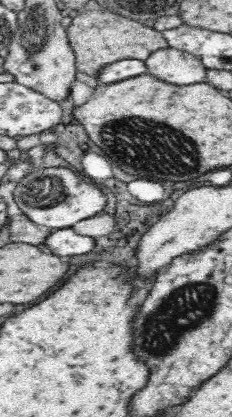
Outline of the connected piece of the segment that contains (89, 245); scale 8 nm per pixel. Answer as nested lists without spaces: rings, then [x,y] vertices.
[[[72,228],[54,229],[56,232],[46,236],[46,248],[56,256],[78,256],[88,254],[94,248],[94,240],[90,236],[80,236]]]

